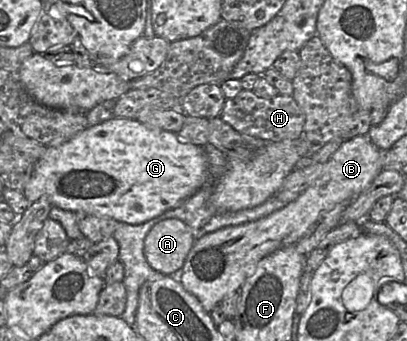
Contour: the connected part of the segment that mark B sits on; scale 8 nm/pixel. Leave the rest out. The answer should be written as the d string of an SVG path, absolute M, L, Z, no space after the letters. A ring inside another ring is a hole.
M358 135L344 141L324 164L325 167L321 176L310 187L300 193L295 200L289 202L283 208L258 220L227 226L207 233L194 241L180 270L179 282L186 291L199 300L206 312L210 313L225 297L234 291L238 291L246 278L254 273L255 267L261 259L278 249L295 245L323 212L331 210L340 202L353 201L384 169L382 151L365 135Z

